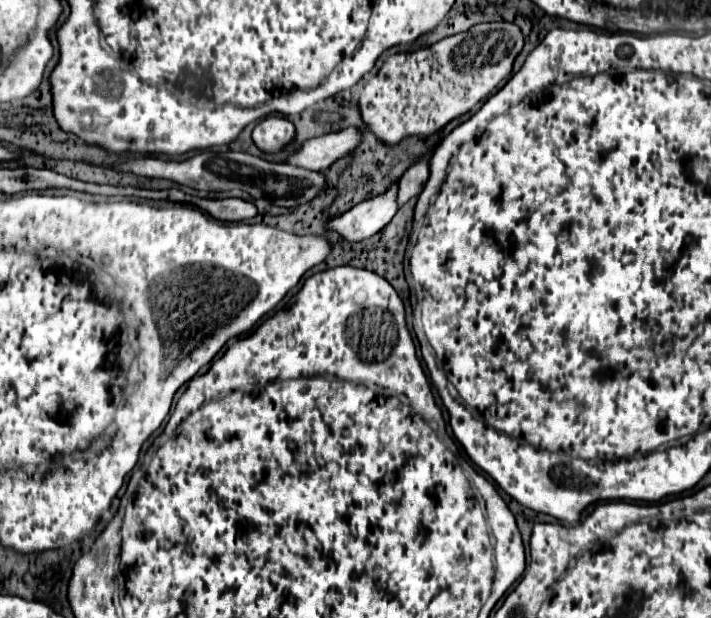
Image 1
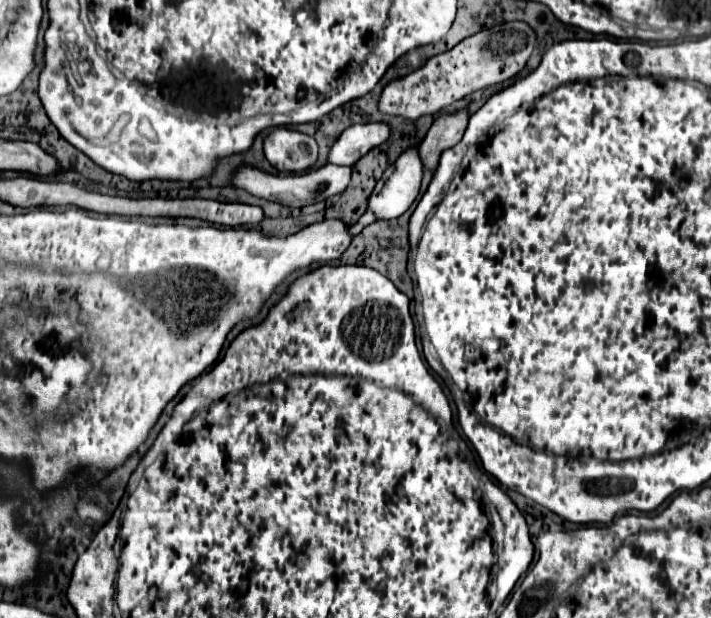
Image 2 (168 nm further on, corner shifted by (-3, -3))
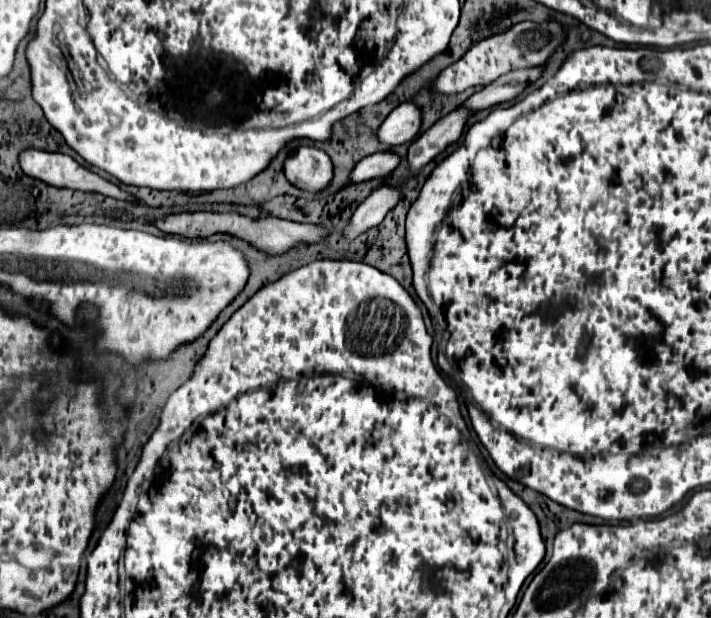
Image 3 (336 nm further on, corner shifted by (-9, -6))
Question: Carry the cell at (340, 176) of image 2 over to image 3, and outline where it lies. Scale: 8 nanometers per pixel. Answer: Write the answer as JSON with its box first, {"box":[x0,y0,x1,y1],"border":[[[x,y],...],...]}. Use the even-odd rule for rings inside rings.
{"box":[349,152,399,184],"border":[[[377,152],[377,154],[365,156],[351,170],[349,184],[373,180],[373,178],[383,178],[383,176],[391,174],[397,168],[397,164],[399,164],[399,156],[393,152]]]}

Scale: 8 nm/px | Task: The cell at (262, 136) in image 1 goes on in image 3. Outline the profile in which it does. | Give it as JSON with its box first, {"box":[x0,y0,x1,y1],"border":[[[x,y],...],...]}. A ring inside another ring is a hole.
{"box":[283,146,333,192],"border":[[[299,146],[283,162],[283,172],[287,180],[303,190],[317,192],[329,184],[333,176],[331,158],[313,146]]]}

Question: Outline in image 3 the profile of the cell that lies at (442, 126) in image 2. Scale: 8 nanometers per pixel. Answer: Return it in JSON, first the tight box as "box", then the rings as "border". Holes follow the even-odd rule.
{"box":[461,66,541,112],"border":[[[541,66],[527,68],[527,70],[513,70],[505,74],[503,78],[497,78],[497,82],[485,86],[483,90],[475,92],[471,98],[467,98],[461,108],[469,112],[479,112],[485,108],[493,108],[501,102],[513,100],[517,94],[523,92],[523,88],[531,82],[535,82],[541,76]]]}

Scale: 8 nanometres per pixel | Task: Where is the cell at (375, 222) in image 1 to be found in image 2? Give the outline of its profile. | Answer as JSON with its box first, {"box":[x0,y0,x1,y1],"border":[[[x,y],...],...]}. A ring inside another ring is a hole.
{"box":[367,147,423,219],"border":[[[409,147],[393,163],[391,175],[377,183],[367,209],[375,211],[377,219],[393,219],[403,215],[419,195],[421,175],[423,163],[419,151],[417,147]]]}

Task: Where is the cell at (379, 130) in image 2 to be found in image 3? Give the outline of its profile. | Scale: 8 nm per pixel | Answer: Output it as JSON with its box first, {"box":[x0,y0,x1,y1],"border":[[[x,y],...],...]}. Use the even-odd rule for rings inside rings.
{"box":[377,102,421,146],"border":[[[405,102],[397,106],[385,122],[377,130],[377,140],[387,146],[401,146],[405,142],[411,142],[421,126],[421,112],[417,110],[415,104]]]}

